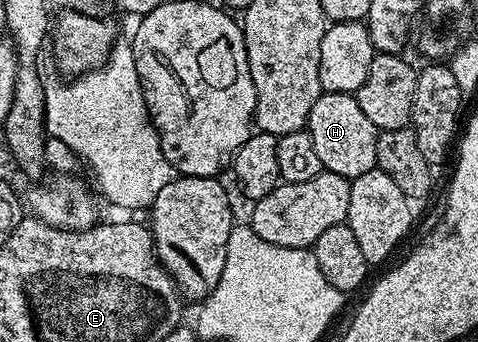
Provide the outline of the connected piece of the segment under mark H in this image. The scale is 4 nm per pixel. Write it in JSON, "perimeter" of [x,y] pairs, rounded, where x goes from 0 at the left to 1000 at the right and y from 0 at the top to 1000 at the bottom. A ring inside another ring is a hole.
{"perimeter":[[[676,272],[661,289],[644,336],[640,377],[653,395],[653,421],[661,430],[661,456],[669,462],[676,497],[734,523],[778,500],[789,485],[789,406],[793,377],[753,325],[753,301],[738,272]]]}

